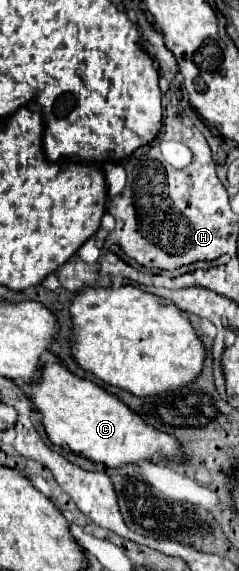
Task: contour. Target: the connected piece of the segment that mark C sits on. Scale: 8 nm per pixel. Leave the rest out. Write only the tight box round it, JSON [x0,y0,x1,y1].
[27,363,185,467]

